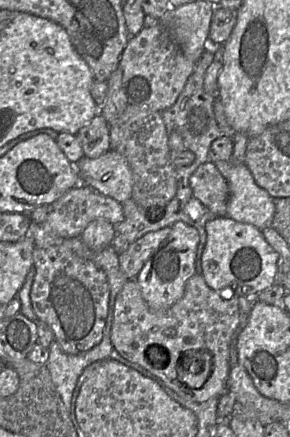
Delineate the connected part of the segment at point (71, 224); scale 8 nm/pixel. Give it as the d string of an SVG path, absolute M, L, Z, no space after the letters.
M79 183L49 204L49 212L42 226L59 237L79 238L87 225L98 218L106 219L111 224L122 222L124 220L122 203L99 193L88 185Z

